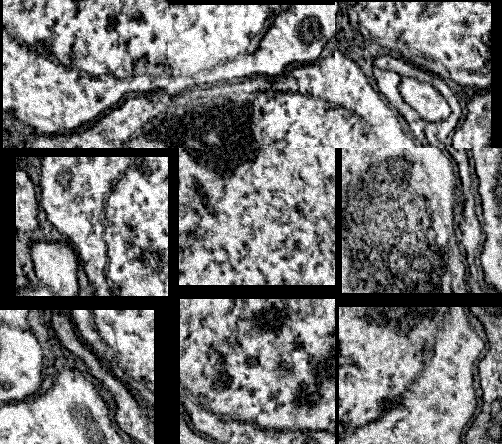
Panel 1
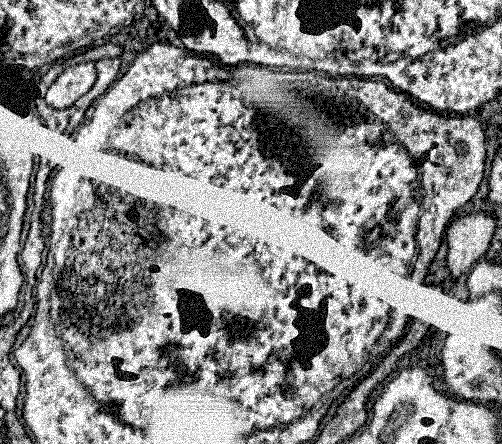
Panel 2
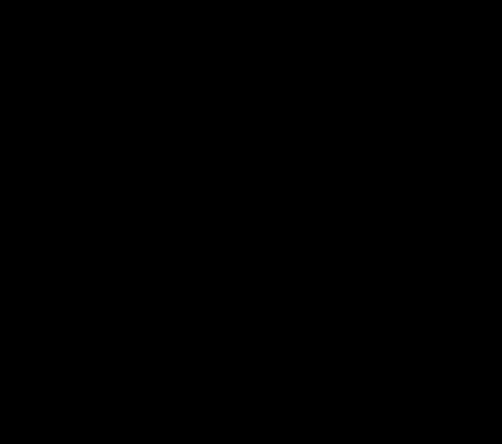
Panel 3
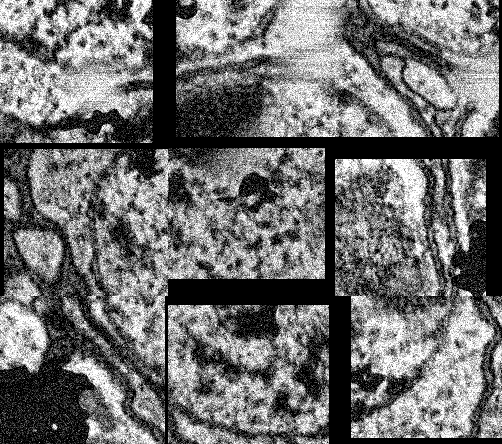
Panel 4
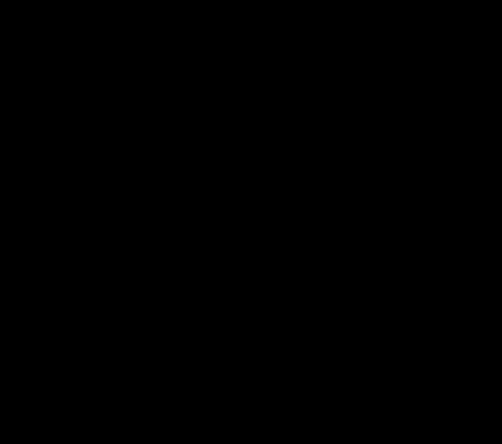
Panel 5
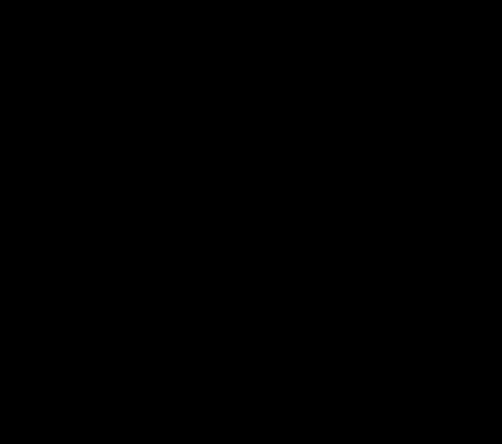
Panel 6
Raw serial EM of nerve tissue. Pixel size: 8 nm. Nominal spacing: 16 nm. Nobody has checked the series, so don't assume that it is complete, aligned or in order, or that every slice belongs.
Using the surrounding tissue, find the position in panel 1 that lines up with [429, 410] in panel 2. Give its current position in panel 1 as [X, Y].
[53, 410]

